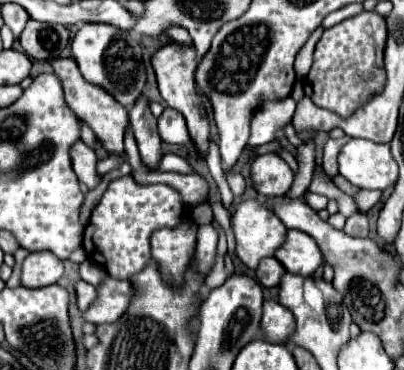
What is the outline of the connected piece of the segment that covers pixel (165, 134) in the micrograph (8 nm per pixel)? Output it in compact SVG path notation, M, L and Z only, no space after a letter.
M167 107L163 115L157 119L157 131L163 143L171 145L185 145L187 143L187 127L185 119L179 115L179 111Z

